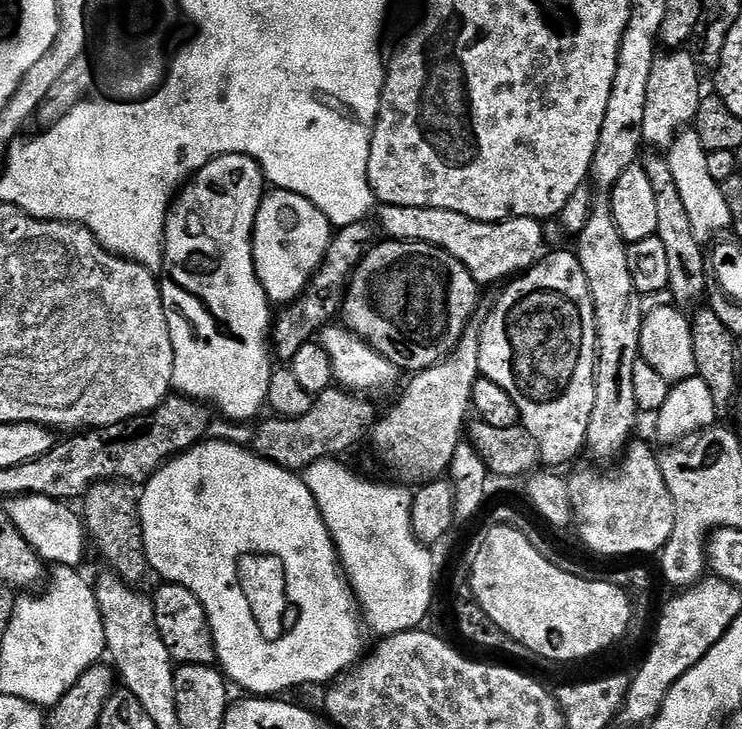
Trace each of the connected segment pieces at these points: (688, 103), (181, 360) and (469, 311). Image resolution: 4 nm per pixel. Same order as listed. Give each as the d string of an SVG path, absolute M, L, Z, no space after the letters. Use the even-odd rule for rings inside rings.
M687 49L672 50L656 56L654 67L650 70L650 82L646 82L646 114L642 121L644 144L652 147L649 149L667 150L677 136L695 121L702 99L700 75L699 64ZM680 76L689 76L690 82L680 84Z
M233 152L215 156L183 185L164 227L164 277L161 275L158 283L170 326L170 342L174 346L172 387L181 396L203 402L217 413L220 411L228 422L252 422L260 411L265 411L274 371L268 353L274 312L262 282L258 282L252 253L252 231L256 228L256 215L265 191L264 172L254 158Z
M385 239L356 267L342 297L343 323L408 374L439 364L473 323L481 285L458 258L433 244Z

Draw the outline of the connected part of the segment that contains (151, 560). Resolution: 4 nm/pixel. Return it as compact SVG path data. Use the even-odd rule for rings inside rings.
M208 438L195 444L189 452L184 452L161 466L148 479L147 484L143 485L139 498L144 549L149 569L164 576L160 578L167 583L186 586L186 590L190 590L198 598L198 602L202 602L212 627L212 636L216 640L216 659L219 667L235 687L237 684L238 687L245 688L248 691L245 693L256 698L276 698L281 694L288 694L284 692L290 691L291 688L302 687L303 684L327 685L360 663L366 647L364 648L364 640L360 637L362 617L358 611L356 596L352 592L351 584L348 583L348 577L344 575L340 557L336 554L336 544L314 502L314 494L297 473L269 460L263 460L251 447L229 444L228 441L219 438Z

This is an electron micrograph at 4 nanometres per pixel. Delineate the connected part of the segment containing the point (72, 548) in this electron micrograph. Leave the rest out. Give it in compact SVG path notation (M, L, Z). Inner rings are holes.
M13 496L7 501L8 517L14 522L18 534L30 542L40 559L52 566L79 569L84 560L86 525L79 515L71 512L62 500L51 500L45 496Z

